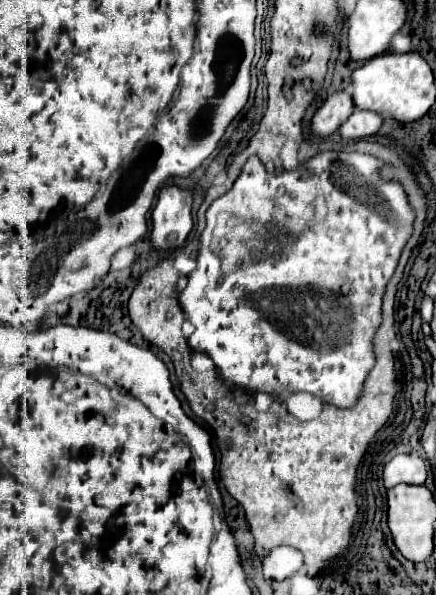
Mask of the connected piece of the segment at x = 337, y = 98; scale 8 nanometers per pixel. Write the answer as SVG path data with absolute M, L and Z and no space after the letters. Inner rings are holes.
M336 92L326 98L326 102L316 110L310 122L310 132L314 136L330 136L346 118L354 112L354 104L348 94Z

